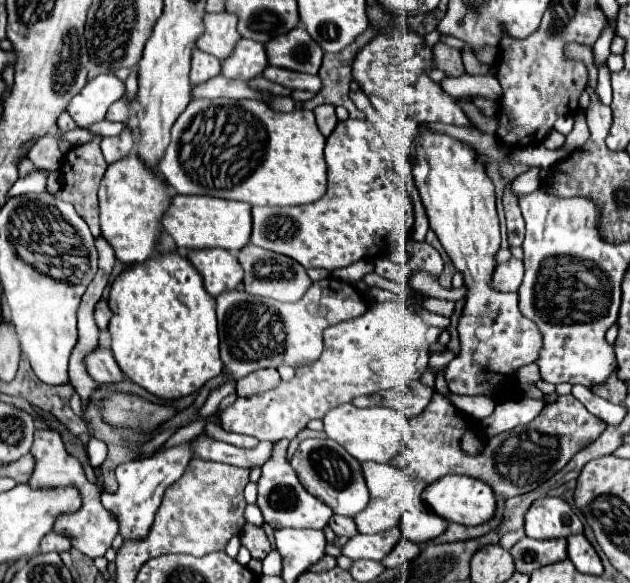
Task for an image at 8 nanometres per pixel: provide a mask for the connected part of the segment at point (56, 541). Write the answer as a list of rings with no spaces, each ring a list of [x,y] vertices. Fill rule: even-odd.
[[[50,531],[42,543],[40,543],[40,551],[42,553],[50,553],[50,551],[56,551],[56,553],[62,553],[62,551],[68,551],[70,549],[70,539],[66,535],[60,535],[56,531]]]

